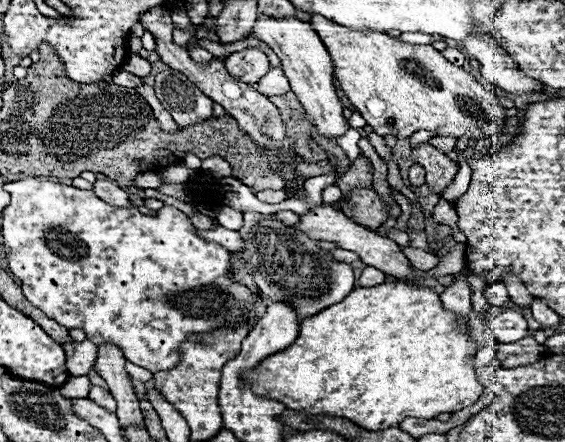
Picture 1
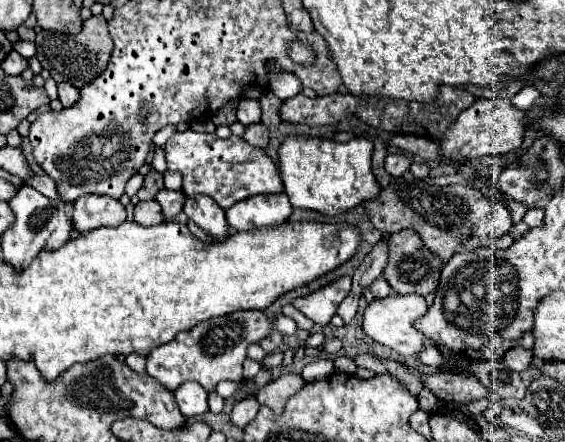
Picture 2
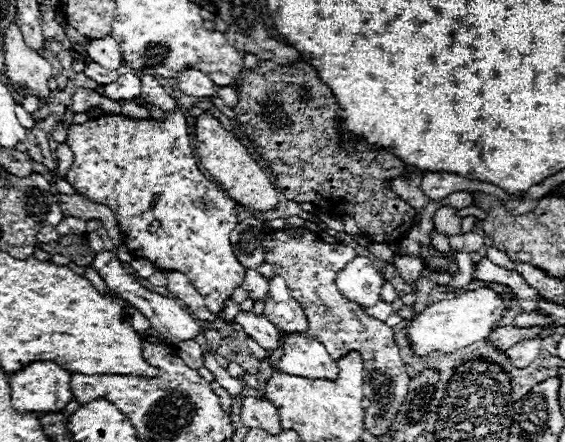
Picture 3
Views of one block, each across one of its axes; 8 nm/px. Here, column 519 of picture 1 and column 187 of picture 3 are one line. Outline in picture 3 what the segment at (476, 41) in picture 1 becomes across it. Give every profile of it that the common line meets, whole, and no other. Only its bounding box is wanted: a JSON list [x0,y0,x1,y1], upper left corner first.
[176,68,216,98]

